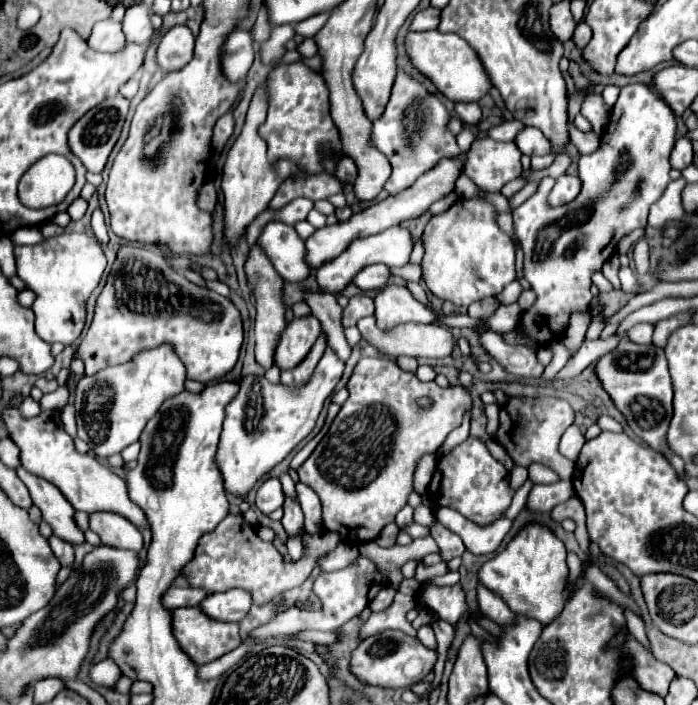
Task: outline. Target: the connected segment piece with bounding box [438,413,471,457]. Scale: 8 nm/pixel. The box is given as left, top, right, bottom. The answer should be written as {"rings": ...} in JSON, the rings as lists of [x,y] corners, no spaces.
{"rings":[[[470,413],[465,414],[461,426],[453,430],[447,436],[445,442],[438,451],[439,456],[443,457],[449,454],[456,446],[464,442],[470,434]]]}

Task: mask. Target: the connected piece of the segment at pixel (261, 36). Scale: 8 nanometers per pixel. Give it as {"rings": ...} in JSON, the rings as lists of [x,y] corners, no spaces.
{"rings":[[[261,2],[257,19],[251,28],[251,38],[254,42],[265,42],[269,39],[270,33],[271,28],[268,22],[267,8]]]}

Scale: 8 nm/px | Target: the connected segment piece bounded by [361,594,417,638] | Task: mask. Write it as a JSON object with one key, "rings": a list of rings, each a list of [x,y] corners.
{"rings":[[[397,594],[393,604],[381,612],[373,612],[369,616],[369,620],[365,622],[363,630],[361,630],[361,636],[367,638],[367,636],[373,636],[373,634],[379,634],[383,630],[401,630],[409,636],[415,636],[417,630],[413,628],[413,624],[405,618],[405,614],[415,608],[415,598],[413,596],[405,596],[405,594]]]}

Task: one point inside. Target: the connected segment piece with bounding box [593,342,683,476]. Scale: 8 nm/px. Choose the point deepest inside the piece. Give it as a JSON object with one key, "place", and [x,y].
{"place":[636,378]}

